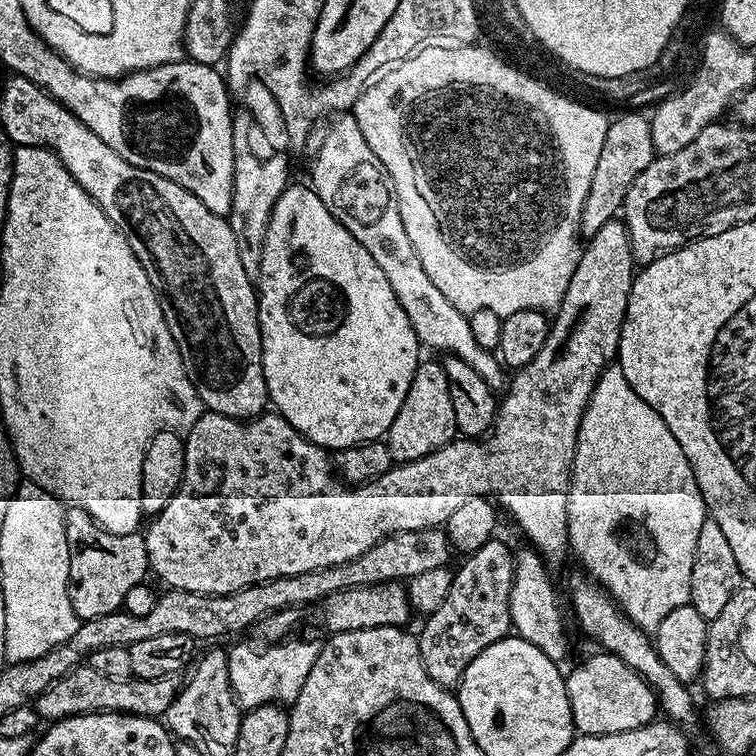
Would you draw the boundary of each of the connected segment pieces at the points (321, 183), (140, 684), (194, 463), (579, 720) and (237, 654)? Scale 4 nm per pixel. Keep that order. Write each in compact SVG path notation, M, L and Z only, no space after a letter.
M340 114L333 120L336 121L329 126L316 152L310 186L318 198L322 198L326 210L330 210L330 214L334 214L334 218L338 218L338 222L342 222L342 226L346 226L346 230L358 238L370 258L378 262L378 270L386 274L386 282L390 282L390 290L394 290L402 310L406 310L406 318L410 318L421 345L425 349L437 348L440 354L462 358L462 362L474 366L474 370L482 374L482 382L486 382L486 386L494 390L503 389L506 384L503 363L489 349L478 346L470 330L468 316L450 306L450 298L446 298L446 294L442 294L442 290L430 282L430 274L422 270L414 242L410 242L410 234L406 234L402 226L394 182L386 166L378 162L378 154L370 150L370 142L366 142L366 134L362 134L356 117Z
M81 666L49 686L41 696L36 697L34 707L37 717L44 719L45 716L45 721L48 722L65 720L68 716L81 716L87 712L125 712L131 716L160 718L167 713L170 702L174 702L177 691L176 676L149 680L115 680L106 678L106 674L98 674L98 670Z
M620 218L606 222L606 226L598 229L598 234L587 237L580 253L578 266L574 266L574 274L570 274L570 286L566 286L566 294L562 298L560 307L555 309L554 315L551 317L546 342L542 342L542 350L538 350L538 354L534 354L531 362L513 375L516 376L513 380L511 377L510 383L503 393L505 396L502 396L499 401L496 421L492 423L491 432L483 438L454 438L446 446L431 452L429 456L423 456L405 464L397 463L386 474L382 474L382 478L372 481L371 484L355 486L345 484L336 475L329 453L325 449L319 448L314 442L310 442L302 434L298 434L298 430L294 430L294 426L290 426L290 422L286 422L286 418L275 411L265 411L261 415L252 417L251 420L235 420L217 412L201 411L199 418L193 422L191 428L187 429L184 436L186 470L180 488L174 494L174 498L170 498L170 502L166 502L164 509L147 521L149 523L148 532L143 533L148 551L149 569L154 573L154 576L156 572L157 578L169 589L177 588L194 594L210 594L211 596L230 594L242 590L246 586L261 584L270 578L286 578L294 574L302 574L305 570L322 570L330 566L338 566L342 562L350 562L354 558L358 558L358 554L366 554L366 550L370 550L380 540L393 536L395 532L426 530L427 528L447 525L450 514L454 514L454 510L458 510L458 506L462 506L462 502L466 502L466 498L474 498L475 496L494 498L495 503L503 511L505 508L516 519L517 526L524 531L525 538L529 540L525 541L540 555L548 568L555 570L555 568L562 567L564 559L569 559L570 556L568 547L568 489L572 483L572 463L576 453L578 430L598 378L604 373L605 368L617 359L624 315L633 279L634 261L628 227Z
M599 654L584 660L566 676L572 727L579 735L618 734L657 719L658 705L652 689L616 656Z
M296 639L268 642L260 646L264 648L236 644L232 649L227 649L230 686L241 709L257 708L263 704L290 706L296 701L302 690L302 682L306 682L306 674L310 674L310 666L314 666L320 653L317 641Z

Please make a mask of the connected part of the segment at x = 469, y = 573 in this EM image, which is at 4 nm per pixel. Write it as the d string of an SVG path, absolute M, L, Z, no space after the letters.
M493 538L461 560L464 561L460 569L457 567L452 573L446 602L442 602L438 610L427 613L425 620L428 621L418 632L422 666L426 666L426 674L430 674L434 682L446 689L459 685L466 666L470 666L486 646L503 640L512 628L508 603L516 565L513 549L508 549L500 538Z

